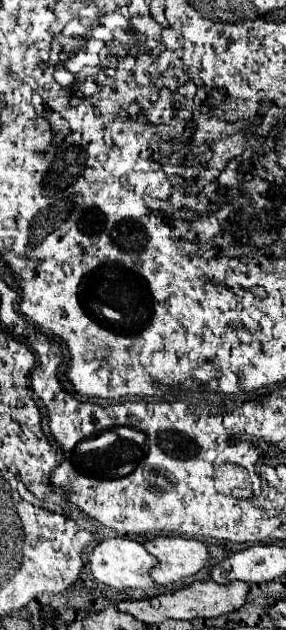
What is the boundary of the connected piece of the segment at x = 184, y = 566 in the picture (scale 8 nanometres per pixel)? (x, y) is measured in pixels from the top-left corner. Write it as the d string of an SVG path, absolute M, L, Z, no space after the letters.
M155 536L143 546L159 560L159 566L151 572L159 586L171 586L183 578L193 578L209 562L207 546L193 538Z

